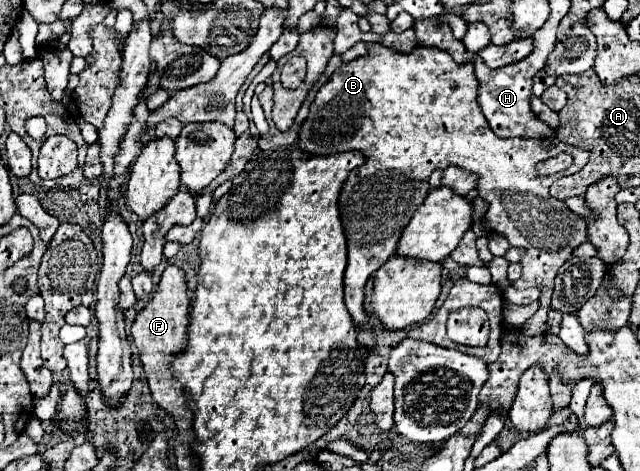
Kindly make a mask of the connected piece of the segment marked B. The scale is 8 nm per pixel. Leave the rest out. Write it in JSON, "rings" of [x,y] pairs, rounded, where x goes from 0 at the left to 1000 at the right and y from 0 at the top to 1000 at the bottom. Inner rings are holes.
{"rings":[[[595,91],[573,96],[577,117],[561,121],[548,134],[533,138],[517,168],[495,193],[492,214],[486,219],[483,248],[470,265],[464,312],[483,329],[517,329],[533,321],[564,321],[570,329],[570,346],[564,355],[555,355],[542,384],[533,397],[530,414],[530,452],[533,473],[542,507],[542,533],[545,554],[539,571],[539,648],[552,673],[552,682],[561,690],[558,724],[570,741],[586,732],[586,720],[580,703],[573,703],[573,677],[567,660],[567,614],[573,592],[611,546],[617,541],[620,512],[627,503],[627,490],[642,469],[652,439],[664,427],[664,414],[670,414],[670,372],[680,359],[695,359],[702,350],[723,355],[727,363],[736,363],[748,376],[745,384],[745,410],[752,423],[761,427],[764,444],[758,452],[758,469],[770,495],[786,499],[802,524],[820,524],[823,541],[814,550],[817,580],[808,597],[798,601],[798,609],[823,614],[823,609],[845,609],[848,626],[842,631],[845,652],[839,665],[820,682],[817,707],[833,715],[852,707],[852,682],[855,682],[855,652],[861,643],[864,622],[864,592],[870,584],[870,571],[889,550],[892,533],[917,512],[914,499],[914,469],[889,448],[880,427],[858,414],[858,397],[883,372],[895,372],[914,355],[920,342],[920,321],[883,308],[883,304],[858,304],[855,295],[833,295],[833,291],[805,291],[805,295],[783,295],[777,291],[758,244],[752,240],[752,227],[745,219],[745,189],[748,172],[742,163],[742,138],[739,134],[711,134],[708,121],[683,100],[661,100],[652,96],[642,113],[627,113],[611,100],[602,100]],[[870,325],[892,325],[895,350],[877,367],[842,376],[836,367],[836,346],[867,333]]]}

